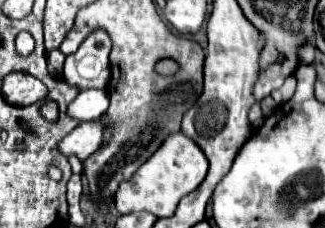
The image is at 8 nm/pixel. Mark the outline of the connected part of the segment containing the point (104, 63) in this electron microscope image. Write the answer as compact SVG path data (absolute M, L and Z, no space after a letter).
M103 28L93 30L79 50L65 60L63 78L79 90L107 88L111 76L109 61L111 38Z

